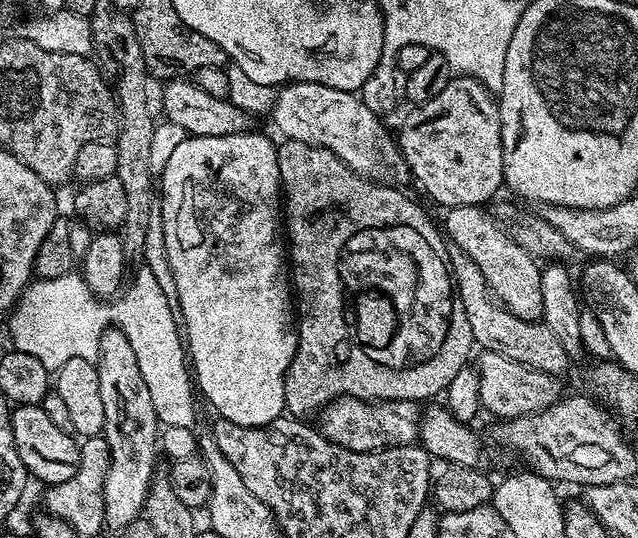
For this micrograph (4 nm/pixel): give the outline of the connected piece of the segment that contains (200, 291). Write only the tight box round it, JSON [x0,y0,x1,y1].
[160,131,298,427]

